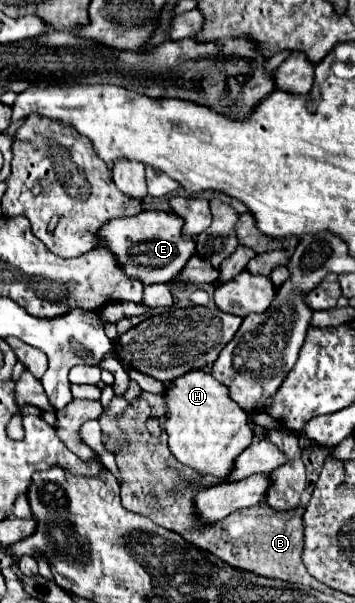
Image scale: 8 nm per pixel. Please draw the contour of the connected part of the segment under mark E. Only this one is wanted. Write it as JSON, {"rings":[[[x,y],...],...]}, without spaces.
{"rings":[[[144,210],[130,218],[114,218],[100,228],[98,236],[102,246],[112,250],[122,270],[128,276],[140,278],[146,286],[156,282],[172,282],[196,252],[194,238],[182,234],[180,216],[164,210]]]}

